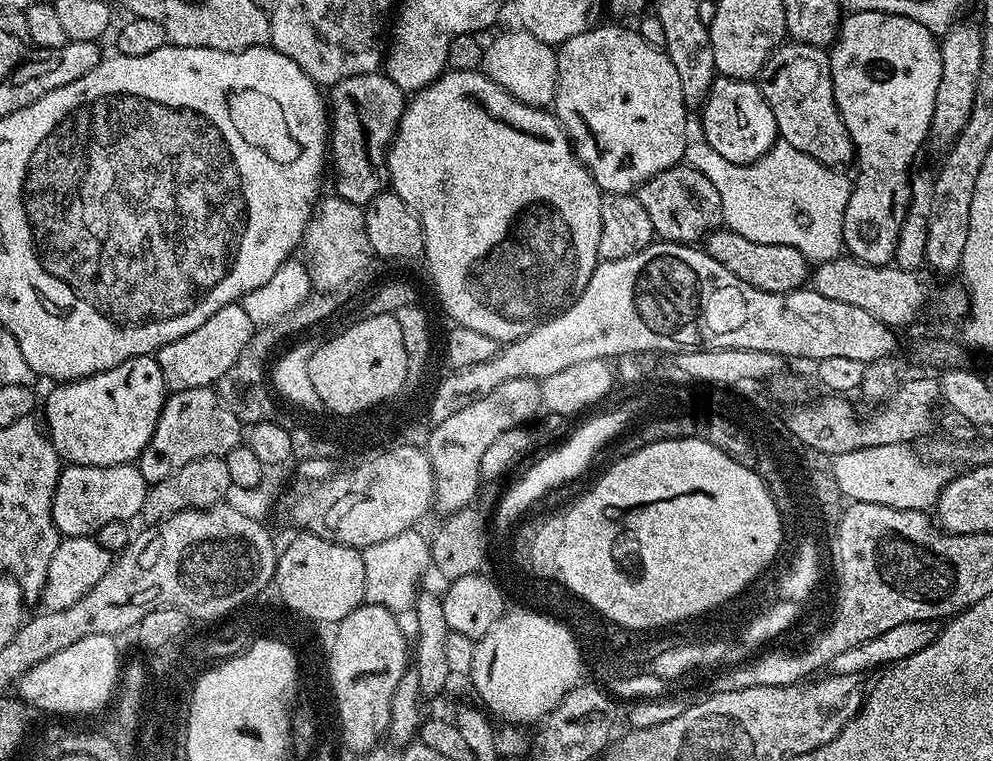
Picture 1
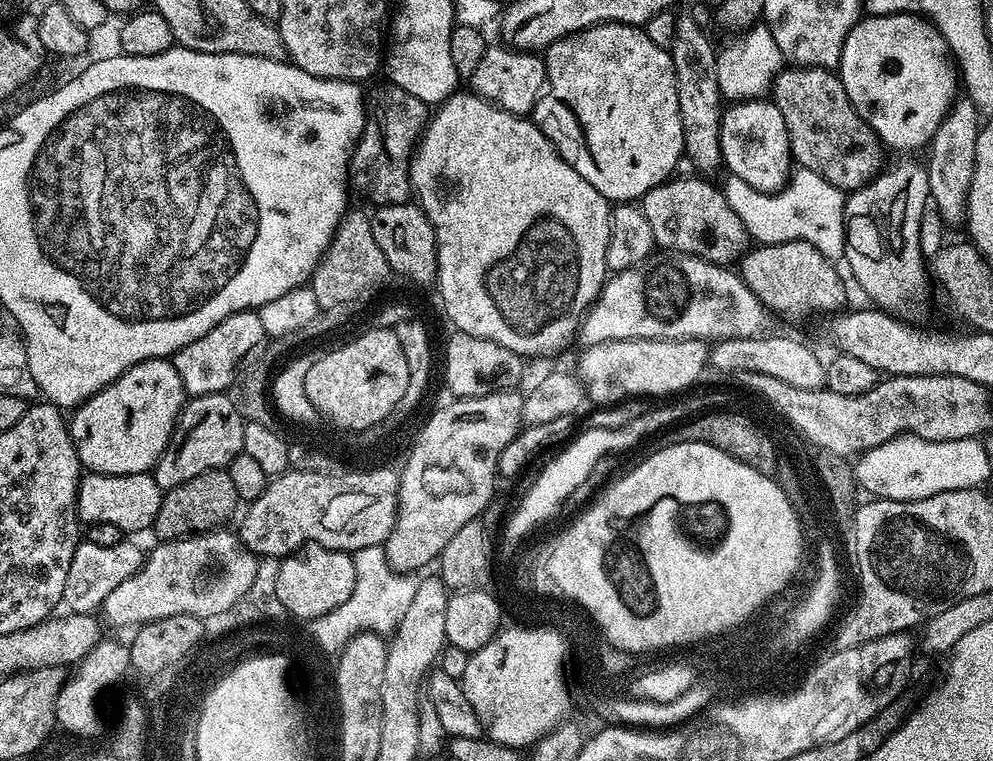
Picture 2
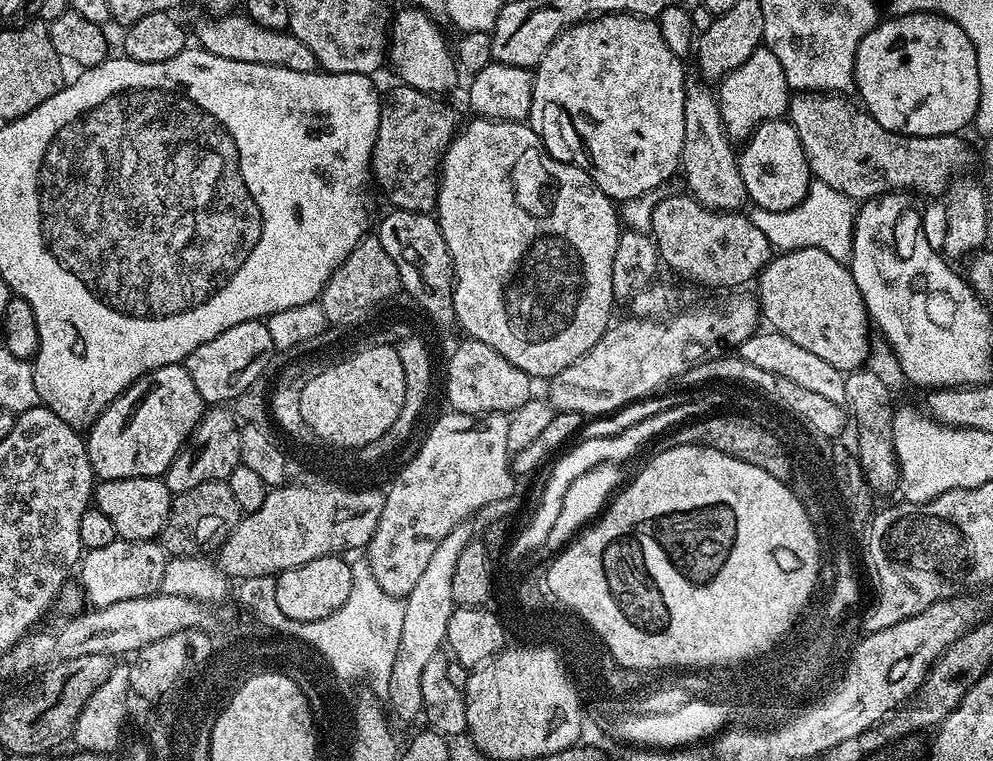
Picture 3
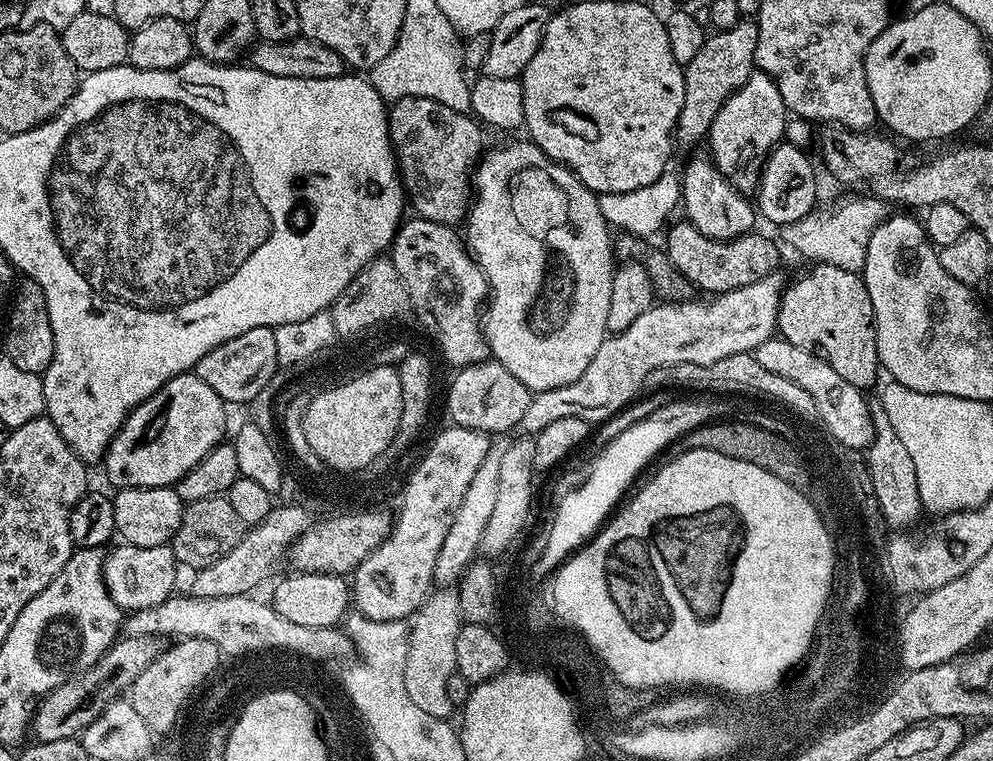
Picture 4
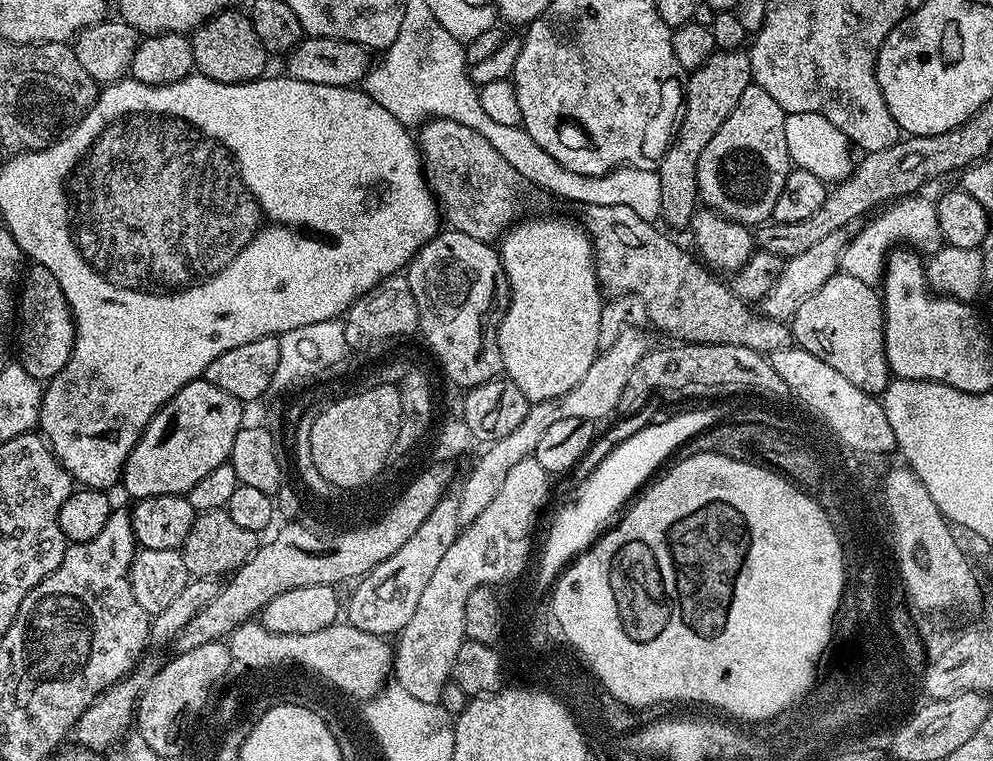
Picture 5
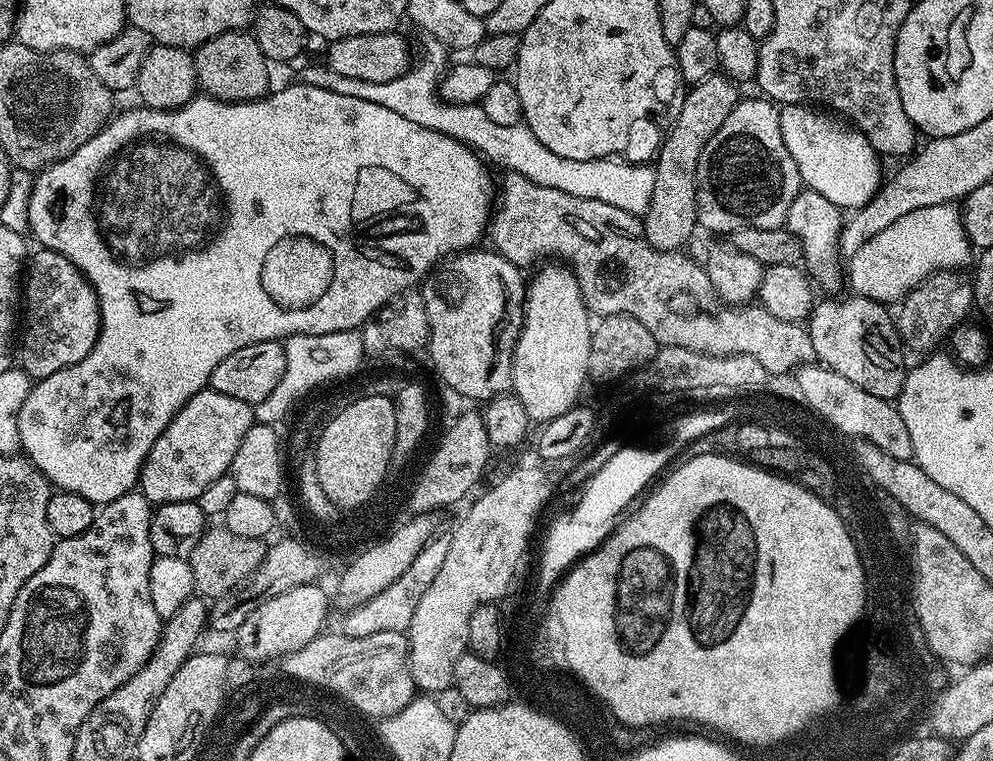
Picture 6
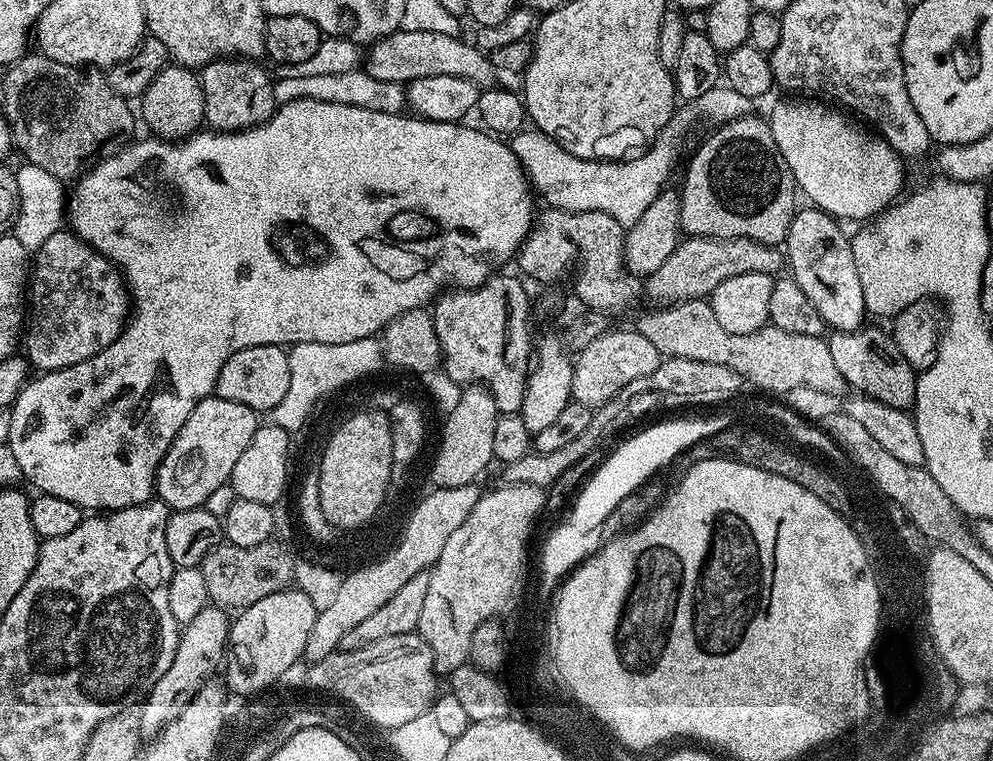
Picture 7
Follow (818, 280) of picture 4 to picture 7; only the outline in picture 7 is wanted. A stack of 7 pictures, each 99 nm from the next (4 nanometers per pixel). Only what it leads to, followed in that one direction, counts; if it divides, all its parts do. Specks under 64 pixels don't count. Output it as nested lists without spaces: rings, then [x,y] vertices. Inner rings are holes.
[[[861,326],[852,332],[833,331],[827,337],[830,354],[838,365],[838,374],[842,374],[845,385],[857,393],[868,396],[878,402],[886,402],[886,406],[894,406],[905,410],[911,409],[916,402],[917,369],[902,358],[898,346],[887,331],[880,328]]]

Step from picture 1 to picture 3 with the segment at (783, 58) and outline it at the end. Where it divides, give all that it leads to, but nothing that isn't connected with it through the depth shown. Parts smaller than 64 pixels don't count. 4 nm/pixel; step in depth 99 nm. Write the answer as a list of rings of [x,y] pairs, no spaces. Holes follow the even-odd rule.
[[[797,91],[795,95],[789,99],[787,119],[791,120],[794,130],[798,130],[798,142],[802,142],[802,150],[806,154],[806,162],[808,168],[812,171],[813,177],[819,183],[830,186],[834,190],[838,190],[842,194],[846,194],[853,202],[863,202],[865,200],[873,200],[876,196],[881,196],[887,192],[898,192],[907,190],[913,194],[919,194],[924,198],[940,198],[946,192],[946,179],[944,180],[944,160],[956,160],[964,152],[964,144],[959,139],[959,135],[953,134],[950,136],[907,136],[906,134],[898,134],[886,130],[886,126],[879,124],[869,112],[864,111],[863,107],[855,99],[847,100],[849,97],[844,94],[817,94],[814,92]]]

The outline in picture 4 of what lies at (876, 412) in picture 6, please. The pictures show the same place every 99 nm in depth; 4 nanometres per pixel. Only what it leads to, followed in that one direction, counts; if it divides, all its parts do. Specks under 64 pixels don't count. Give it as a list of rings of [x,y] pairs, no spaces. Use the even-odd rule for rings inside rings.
[[[779,334],[762,342],[762,346],[758,346],[754,354],[758,358],[758,363],[762,365],[762,370],[770,370],[781,378],[790,378],[794,386],[802,386],[802,390],[806,390],[806,394],[814,398],[819,423],[833,441],[850,449],[867,449],[876,434],[876,428],[872,425],[872,408],[864,397],[867,395],[861,389],[850,386],[850,382],[846,382],[846,378],[842,378],[838,370],[834,370],[834,366],[810,354],[810,350],[802,350],[802,346],[794,346],[794,342],[785,340]]]

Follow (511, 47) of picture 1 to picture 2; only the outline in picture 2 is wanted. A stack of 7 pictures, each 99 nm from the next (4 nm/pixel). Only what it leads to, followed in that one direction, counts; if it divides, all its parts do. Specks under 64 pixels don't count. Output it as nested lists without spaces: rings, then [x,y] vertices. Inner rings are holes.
[[[499,47],[486,48],[482,60],[471,76],[471,91],[510,114],[527,117],[532,109],[541,103],[542,93],[548,82],[548,65],[545,57],[535,52],[519,52],[516,48]]]

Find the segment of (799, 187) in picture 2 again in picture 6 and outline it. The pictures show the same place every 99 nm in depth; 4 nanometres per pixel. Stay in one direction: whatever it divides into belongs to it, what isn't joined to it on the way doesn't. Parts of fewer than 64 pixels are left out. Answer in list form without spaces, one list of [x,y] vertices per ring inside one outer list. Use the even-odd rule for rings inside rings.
[[[955,203],[942,206],[926,206],[922,210],[910,210],[910,214],[898,218],[886,226],[858,254],[850,257],[852,264],[851,291],[858,296],[881,302],[899,302],[911,288],[931,276],[934,270],[960,270],[973,255],[974,249],[964,233],[960,220],[960,208]]]

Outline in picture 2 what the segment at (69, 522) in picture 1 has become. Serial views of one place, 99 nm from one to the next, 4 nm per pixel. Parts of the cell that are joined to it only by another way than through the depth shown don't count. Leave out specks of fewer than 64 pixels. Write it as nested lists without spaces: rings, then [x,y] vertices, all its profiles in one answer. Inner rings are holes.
[[[88,472],[81,475],[76,491],[76,518],[81,525],[109,524],[118,526],[122,534],[144,532],[156,523],[156,515],[162,506],[164,492],[158,486],[155,475],[142,474],[98,474]]]

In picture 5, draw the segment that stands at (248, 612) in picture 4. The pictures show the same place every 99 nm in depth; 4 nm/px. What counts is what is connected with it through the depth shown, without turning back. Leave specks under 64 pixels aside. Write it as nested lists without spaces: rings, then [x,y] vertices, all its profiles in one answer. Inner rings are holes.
[[[247,622],[238,625],[232,635],[227,637],[226,643],[230,651],[247,661],[247,665],[264,664],[264,660],[298,658],[304,664],[311,665],[311,668],[319,669],[320,673],[340,684],[340,687],[357,695],[367,695],[378,690],[388,661],[394,657],[393,649],[385,637],[366,634],[366,630],[358,630],[347,622],[331,624],[314,634],[289,636],[277,636],[274,632],[268,632],[259,622]]]

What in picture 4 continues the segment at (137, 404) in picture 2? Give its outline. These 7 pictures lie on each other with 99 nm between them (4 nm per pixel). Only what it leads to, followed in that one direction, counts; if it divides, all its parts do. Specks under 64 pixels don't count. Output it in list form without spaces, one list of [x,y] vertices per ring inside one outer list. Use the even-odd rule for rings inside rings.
[[[195,371],[183,372],[170,382],[166,382],[150,398],[143,400],[139,406],[133,408],[132,413],[124,420],[124,424],[116,431],[114,438],[108,444],[102,461],[102,469],[108,475],[108,480],[113,484],[113,489],[122,488],[167,488],[175,486],[180,479],[214,446],[218,446],[225,439],[224,431],[228,428],[228,412],[224,400],[198,378]]]

